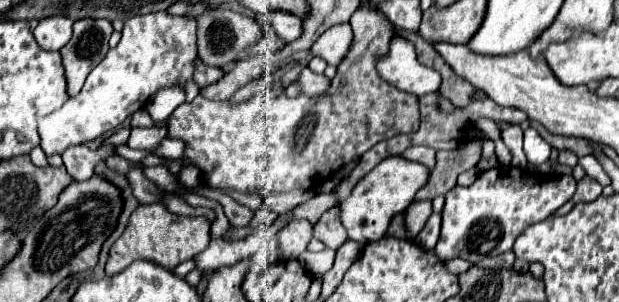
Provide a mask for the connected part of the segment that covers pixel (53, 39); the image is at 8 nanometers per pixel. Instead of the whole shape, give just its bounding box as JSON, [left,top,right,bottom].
[32,17,74,51]

